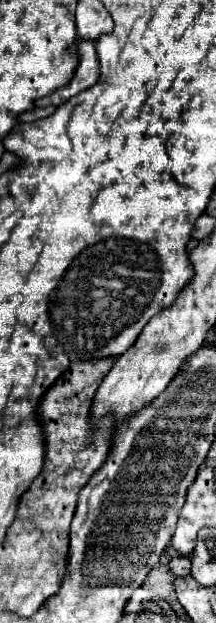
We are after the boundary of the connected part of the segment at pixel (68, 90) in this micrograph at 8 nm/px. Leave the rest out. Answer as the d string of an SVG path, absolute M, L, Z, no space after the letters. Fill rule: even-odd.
M79 40L77 52L79 52L79 66L77 66L77 72L75 72L73 80L67 86L49 94L47 98L37 100L35 106L61 106L63 102L73 98L75 94L91 88L99 80L99 62L97 62L95 44L91 44L87 40Z

